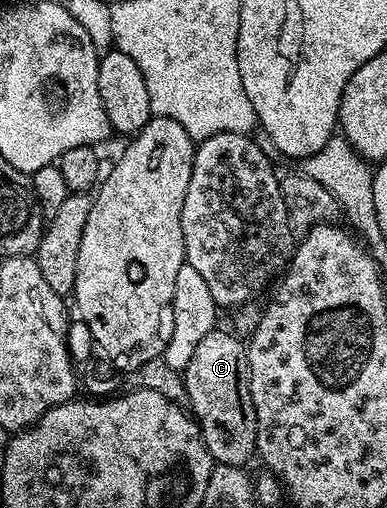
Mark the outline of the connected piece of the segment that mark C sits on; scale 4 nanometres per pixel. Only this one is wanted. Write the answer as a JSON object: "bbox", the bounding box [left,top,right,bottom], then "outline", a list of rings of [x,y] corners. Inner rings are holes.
{"bbox":[183,328,257,467],"outline":[[[224,328],[207,332],[195,348],[183,377],[188,409],[201,429],[201,439],[214,463],[248,467],[248,462],[257,454],[257,417],[251,404],[246,343],[228,334]]]}

